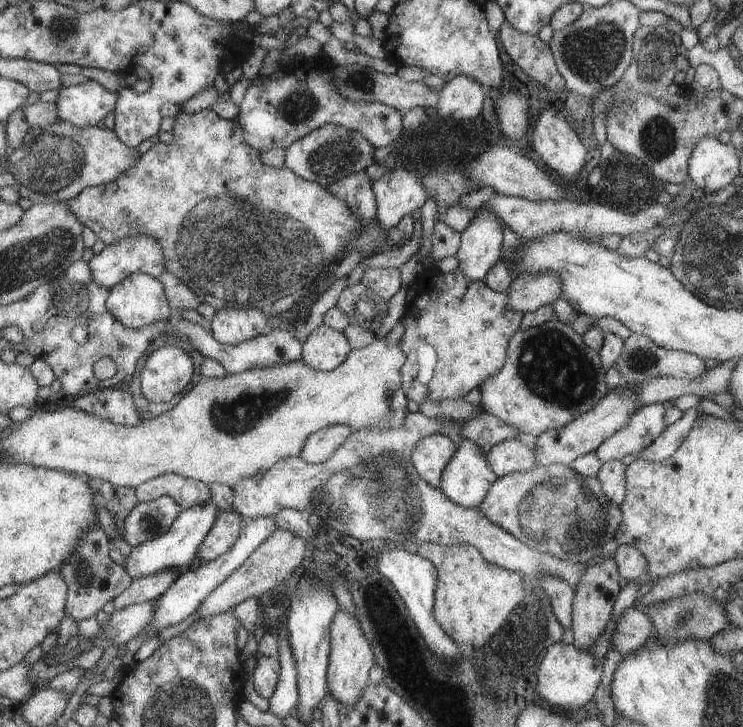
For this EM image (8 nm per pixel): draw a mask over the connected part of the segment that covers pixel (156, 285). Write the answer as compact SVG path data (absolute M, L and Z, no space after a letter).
M138 272L127 276L121 283L104 294L103 308L115 316L126 328L138 329L170 318L170 305L165 286L160 280Z

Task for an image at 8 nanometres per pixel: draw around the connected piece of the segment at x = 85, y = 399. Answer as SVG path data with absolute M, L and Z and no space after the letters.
M114 387L82 394L73 399L72 408L117 425L139 426L143 421L138 415L132 395Z

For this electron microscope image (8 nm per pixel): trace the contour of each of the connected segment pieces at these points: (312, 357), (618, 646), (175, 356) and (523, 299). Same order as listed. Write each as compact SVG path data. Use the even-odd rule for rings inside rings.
M324 324L312 330L302 348L302 359L310 368L320 371L340 366L352 352L345 333Z
M630 607L617 620L613 638L610 641L612 643L610 650L618 650L626 655L635 652L638 648L642 649L650 638L656 636L657 631L652 620L644 612Z
M160 345L151 352L140 373L142 395L153 403L173 403L194 374L192 355L180 346Z
M552 272L519 274L509 286L509 308L532 312L561 298L563 281Z

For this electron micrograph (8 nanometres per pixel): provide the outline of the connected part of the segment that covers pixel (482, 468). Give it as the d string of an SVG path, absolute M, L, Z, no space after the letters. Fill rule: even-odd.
M464 439L457 444L457 452L442 472L438 487L454 504L479 508L497 476L474 441Z

